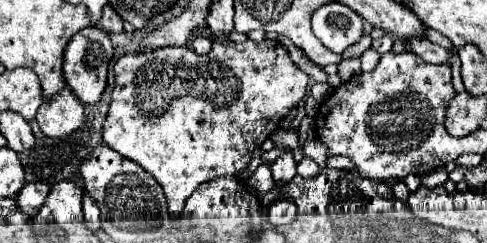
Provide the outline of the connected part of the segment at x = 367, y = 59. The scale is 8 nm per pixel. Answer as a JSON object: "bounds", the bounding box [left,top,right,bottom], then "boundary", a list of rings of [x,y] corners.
{"bounds":[361,49,379,71],"boundary":[[[367,49],[363,55],[361,55],[361,71],[371,71],[377,63],[379,63],[379,53],[375,49]]]}

